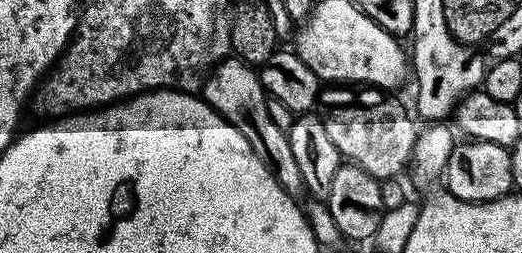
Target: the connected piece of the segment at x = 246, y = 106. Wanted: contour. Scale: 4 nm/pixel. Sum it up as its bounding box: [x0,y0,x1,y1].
[201,55,304,195]

